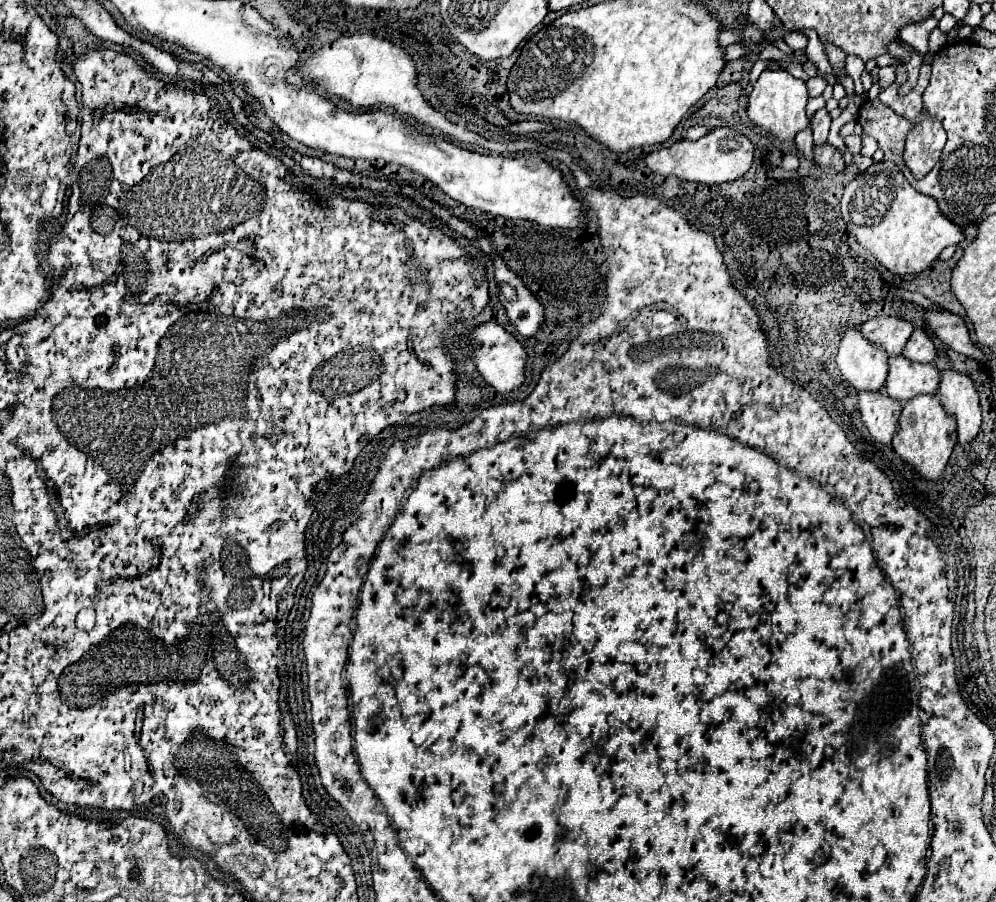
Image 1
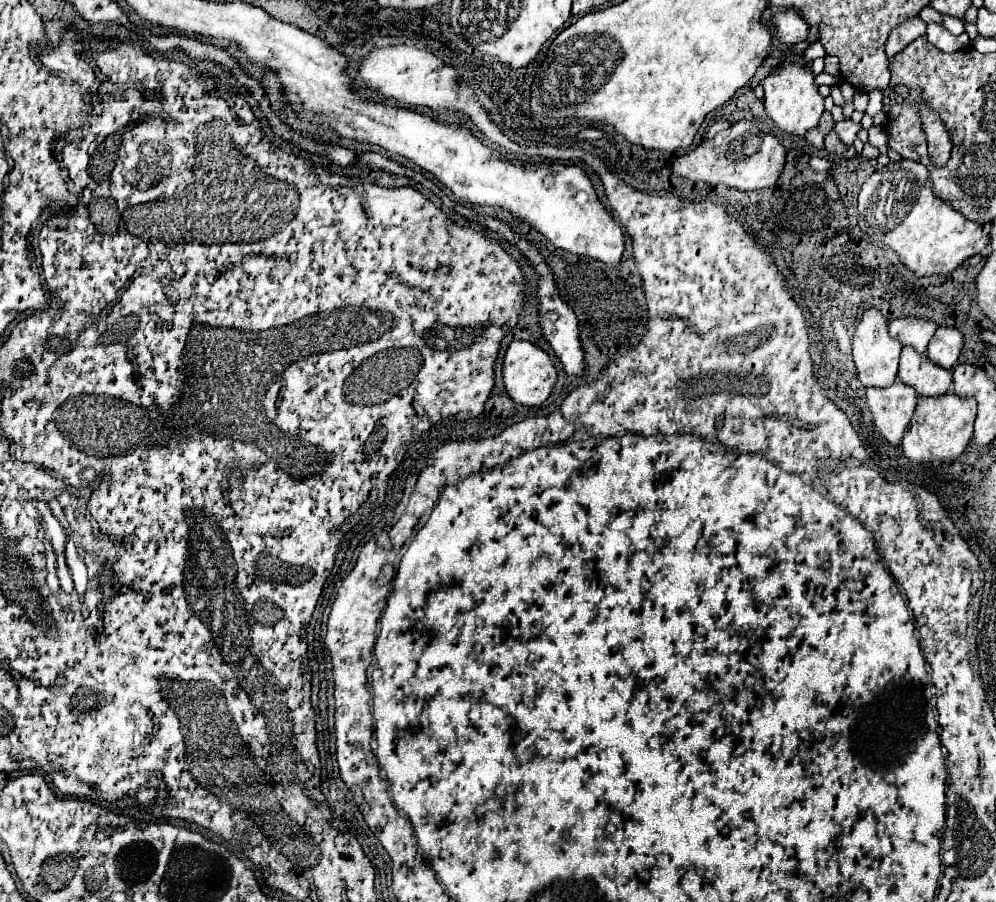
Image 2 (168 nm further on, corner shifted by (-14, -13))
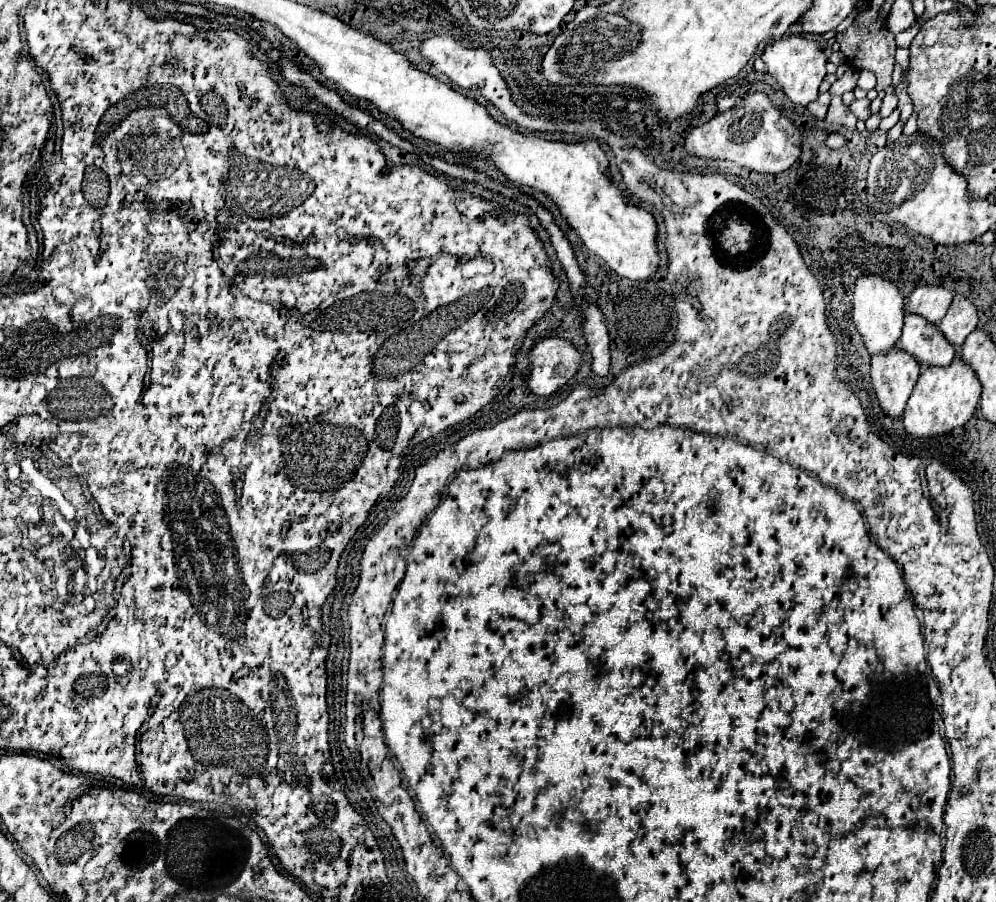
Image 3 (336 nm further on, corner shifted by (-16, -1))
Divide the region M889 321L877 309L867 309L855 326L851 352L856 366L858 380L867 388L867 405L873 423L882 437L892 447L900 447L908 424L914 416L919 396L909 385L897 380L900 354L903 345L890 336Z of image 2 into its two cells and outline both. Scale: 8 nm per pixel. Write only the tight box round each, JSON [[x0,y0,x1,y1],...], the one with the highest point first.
[[851,309,903,389],[866,380,919,447]]

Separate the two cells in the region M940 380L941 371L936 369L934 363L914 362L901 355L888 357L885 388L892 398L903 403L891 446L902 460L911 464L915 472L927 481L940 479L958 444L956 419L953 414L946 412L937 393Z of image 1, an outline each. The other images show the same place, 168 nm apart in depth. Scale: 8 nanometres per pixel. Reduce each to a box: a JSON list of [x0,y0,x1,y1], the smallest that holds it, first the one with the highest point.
[[885,356,941,403],[891,393,957,481]]

